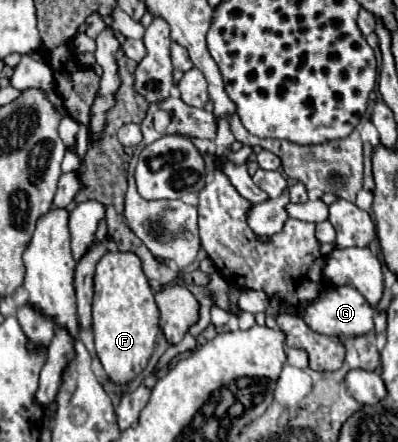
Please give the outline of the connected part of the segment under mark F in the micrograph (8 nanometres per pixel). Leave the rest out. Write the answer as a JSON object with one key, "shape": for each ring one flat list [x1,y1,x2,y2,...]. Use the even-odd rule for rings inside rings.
{"shape":[[107,251,95,269,93,335,97,357,113,383,129,383,147,367,159,333,159,309,141,259,135,253]]}

